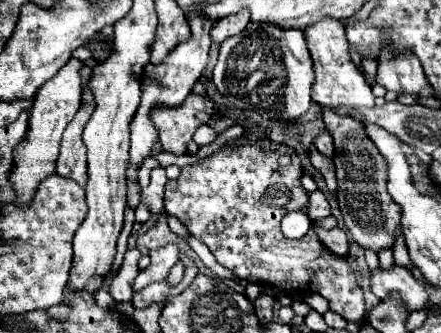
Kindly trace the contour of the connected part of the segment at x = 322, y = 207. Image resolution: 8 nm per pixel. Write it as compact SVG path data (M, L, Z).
M313 191L313 193L309 195L307 217L309 217L311 221L315 221L315 219L321 219L321 217L327 217L327 215L331 215L331 211L329 211L329 201L325 199L325 195L323 195L321 191Z

